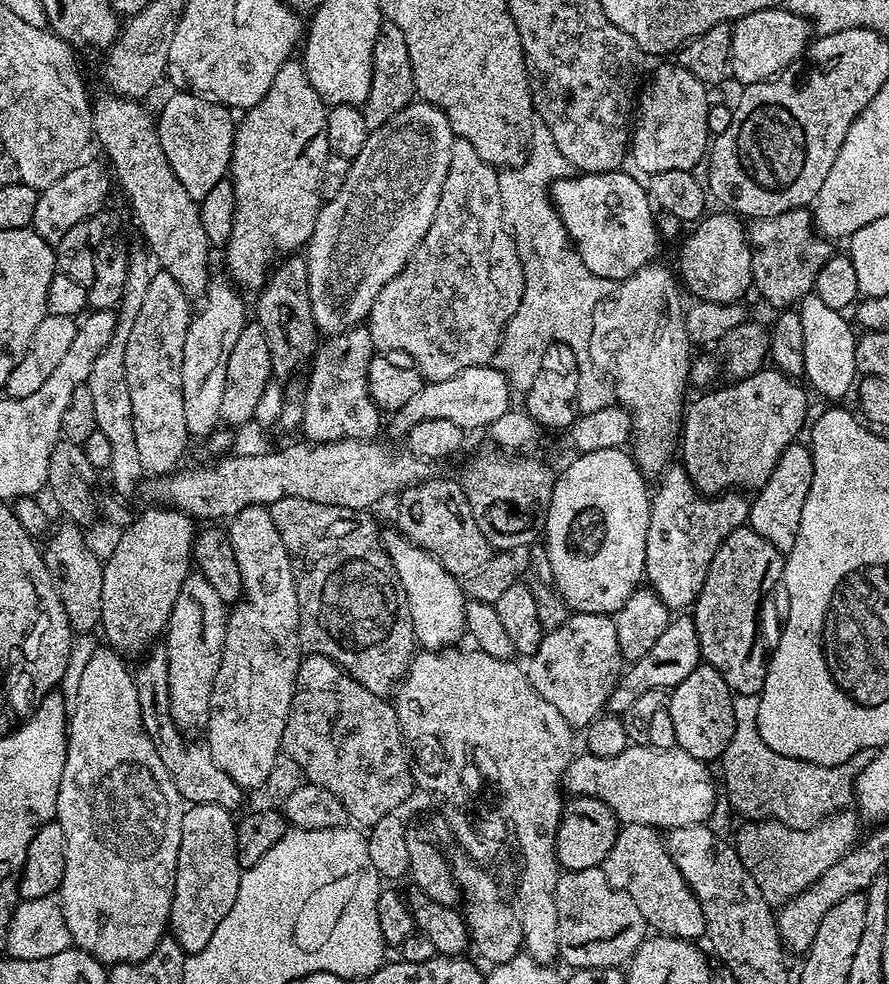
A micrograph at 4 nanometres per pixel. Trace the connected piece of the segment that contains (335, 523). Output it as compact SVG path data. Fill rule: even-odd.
M282 498L270 506L274 526L278 534L282 534L282 542L292 559L292 573L296 576L296 593L298 594L298 610L300 611L300 647L305 653L317 656L328 656L339 668L354 677L354 679L366 686L370 694L378 694L385 698L391 697L396 689L400 687L400 682L404 675L408 673L408 667L412 665L412 657L418 651L414 626L410 622L410 606L406 602L406 594L398 582L398 574L388 557L388 551L382 543L381 529L376 529L374 521L368 517L369 513L364 510L357 511L355 508L343 508L342 506L330 506L322 502L310 502L306 498Z

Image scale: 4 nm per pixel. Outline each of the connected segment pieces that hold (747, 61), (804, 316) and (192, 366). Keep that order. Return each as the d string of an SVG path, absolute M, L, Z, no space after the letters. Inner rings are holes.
M783 6L754 10L754 14L746 14L732 24L730 76L733 76L740 86L771 80L781 70L799 60L808 51L809 43L810 25L798 14Z
M814 290L803 296L796 311L802 321L804 376L809 387L830 400L849 395L858 378L857 358L854 357L858 338L851 321L848 322L843 313L831 310Z
M209 279L186 330L186 346L182 346L182 411L186 414L186 430L192 438L211 437L221 427L226 362L230 362L230 350L234 350L238 334L242 334L245 324L250 320L249 309L248 312L244 309L244 300L240 297L241 289L231 279L223 279Z

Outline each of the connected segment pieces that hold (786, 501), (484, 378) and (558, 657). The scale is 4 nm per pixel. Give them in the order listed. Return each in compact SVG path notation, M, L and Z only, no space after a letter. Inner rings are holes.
M797 442L782 450L774 474L751 497L748 509L748 524L762 534L770 546L787 554L794 550L794 538L798 538L798 522L802 522L802 506L806 506L806 494L810 494L810 482L814 482L814 458L807 443Z
M488 364L470 366L470 370L458 370L454 378L425 383L424 388L418 394L414 394L410 402L406 402L406 406L391 413L393 434L400 438L407 437L413 426L430 418L446 418L465 430L487 429L498 418L502 418L502 414L510 410L508 380L498 369L492 367Z
M577 612L569 615L568 620L562 622L562 626L558 626L553 632L544 633L538 650L527 661L526 671L534 690L538 690L538 694L546 698L546 702L550 702L550 706L554 706L554 710L558 710L562 718L566 718L572 729L583 730L595 716L601 715L607 709L610 694L620 680L620 673L625 667L626 661L618 646L615 619L602 614Z

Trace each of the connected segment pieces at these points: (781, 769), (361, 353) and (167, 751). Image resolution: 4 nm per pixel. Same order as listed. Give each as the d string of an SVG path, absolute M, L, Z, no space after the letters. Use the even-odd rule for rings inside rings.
M736 696L733 699L734 706L734 722L736 729L730 738L730 742L726 746L722 757L722 765L724 764L724 784L722 780L722 788L728 791L728 800L741 812L742 815L748 816L744 818L780 818L783 812L788 812L787 819L796 826L815 826L820 823L821 819L829 815L830 808L820 804L823 800L828 800L832 796L832 788L824 779L830 776L829 769L820 767L819 764L815 768L808 768L810 762L799 760L798 758L790 758L778 754L774 750L770 750L770 746L766 746L766 742L762 742L762 734L760 733L760 715L758 714L759 696ZM796 792L809 792L812 800L816 804L812 804L803 812L800 809L800 796Z
M364 326L327 337L317 347L306 372L308 389L302 399L304 417L300 428L305 441L329 444L339 440L376 440L379 437L382 413L372 401L368 389L368 371L373 355L372 339Z
M153 647L140 662L140 665L135 665L134 675L138 690L138 706L142 710L142 726L150 742L154 742L154 750L158 750L158 758L162 758L162 766L170 770L170 778L178 790L181 801L189 805L213 804L236 810L242 796L240 787L232 781L230 774L226 774L226 770L217 766L207 743L191 744L188 741L191 739L174 722L170 712L170 674L167 652L163 647Z

